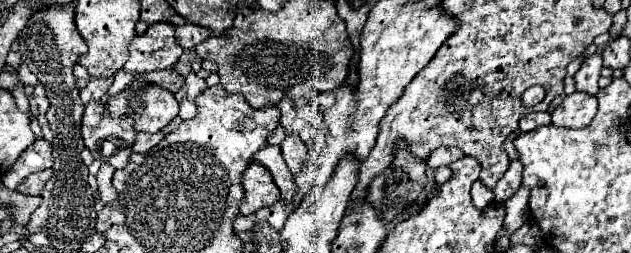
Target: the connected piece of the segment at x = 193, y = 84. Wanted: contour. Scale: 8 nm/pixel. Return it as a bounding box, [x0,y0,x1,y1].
[185,72,207,100]

